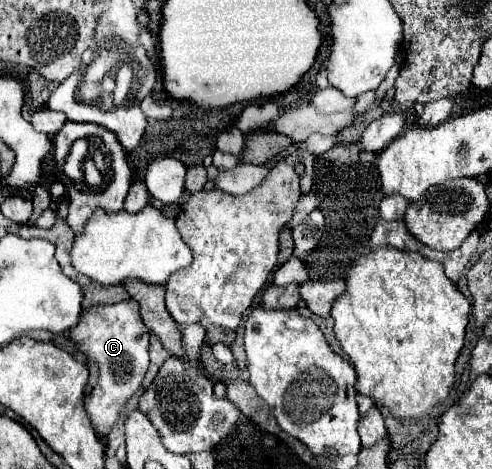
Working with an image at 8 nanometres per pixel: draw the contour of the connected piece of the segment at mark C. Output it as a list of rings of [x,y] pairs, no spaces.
[[[131,299],[115,305],[87,309],[79,323],[69,331],[69,339],[81,353],[99,365],[101,375],[97,385],[85,397],[85,407],[91,415],[93,429],[101,435],[107,435],[115,425],[125,401],[141,387],[143,375],[149,369],[149,329],[139,315],[139,305]]]

